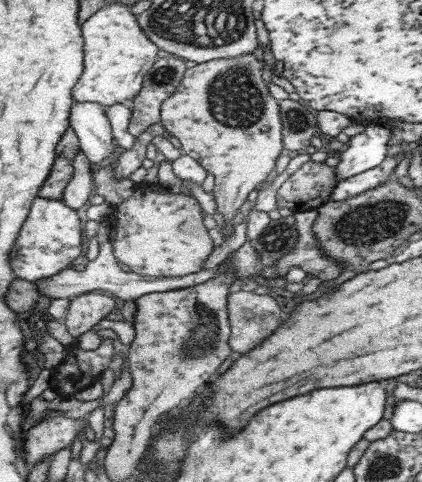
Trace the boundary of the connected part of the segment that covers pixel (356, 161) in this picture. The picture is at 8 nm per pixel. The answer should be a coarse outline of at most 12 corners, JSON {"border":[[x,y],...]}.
{"border":[[370,124],[349,138],[334,182],[378,166],[390,127]]}

